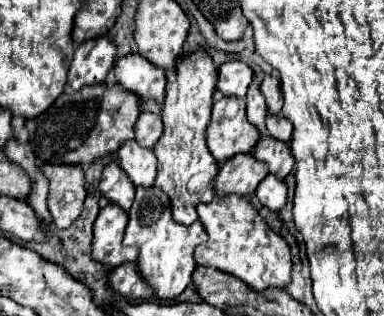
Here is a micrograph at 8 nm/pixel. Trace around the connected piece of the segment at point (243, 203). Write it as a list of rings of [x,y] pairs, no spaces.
[[[215,196],[211,202],[199,202],[197,214],[209,234],[209,240],[195,250],[195,262],[199,266],[213,266],[233,274],[257,292],[267,288],[287,288],[291,282],[289,246],[281,234],[271,230],[245,196]]]

